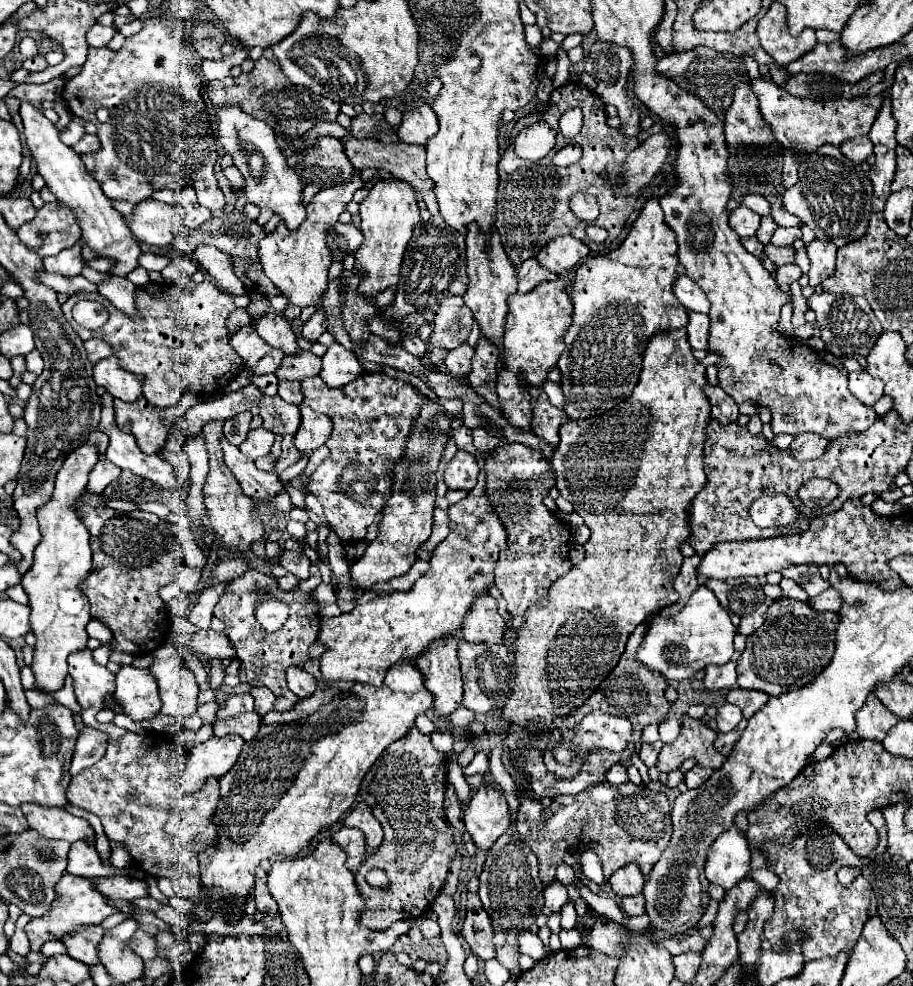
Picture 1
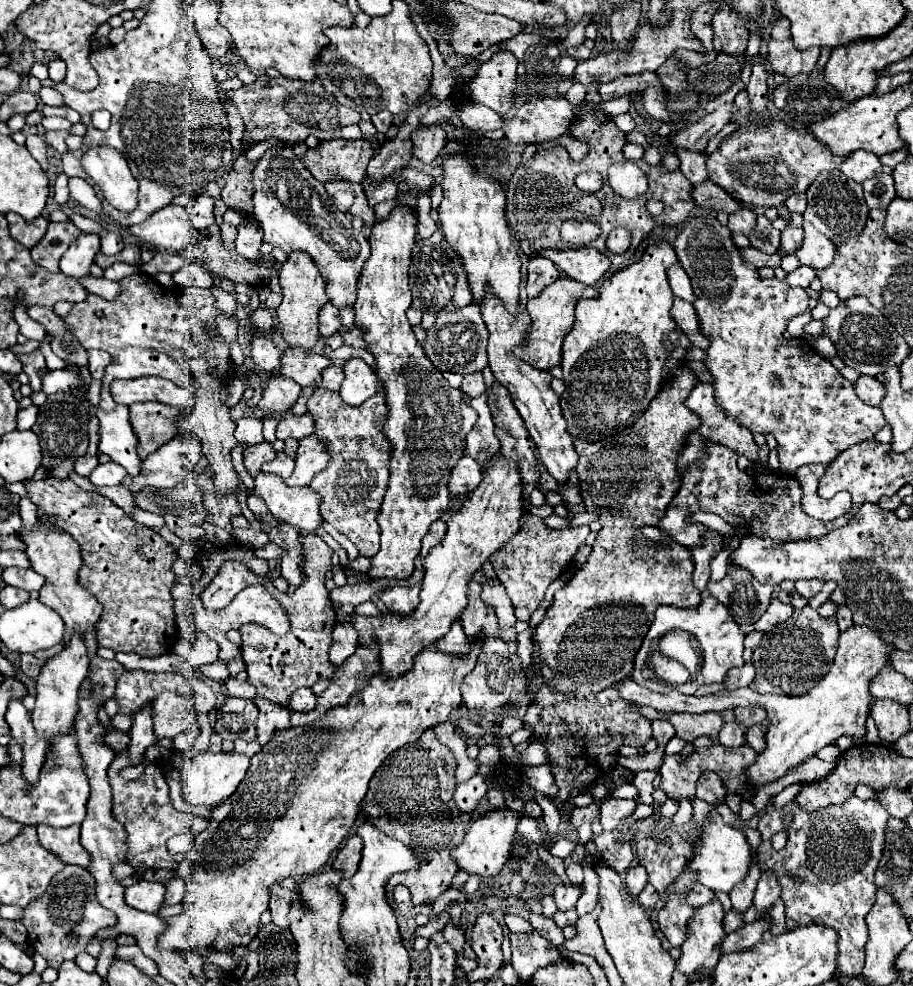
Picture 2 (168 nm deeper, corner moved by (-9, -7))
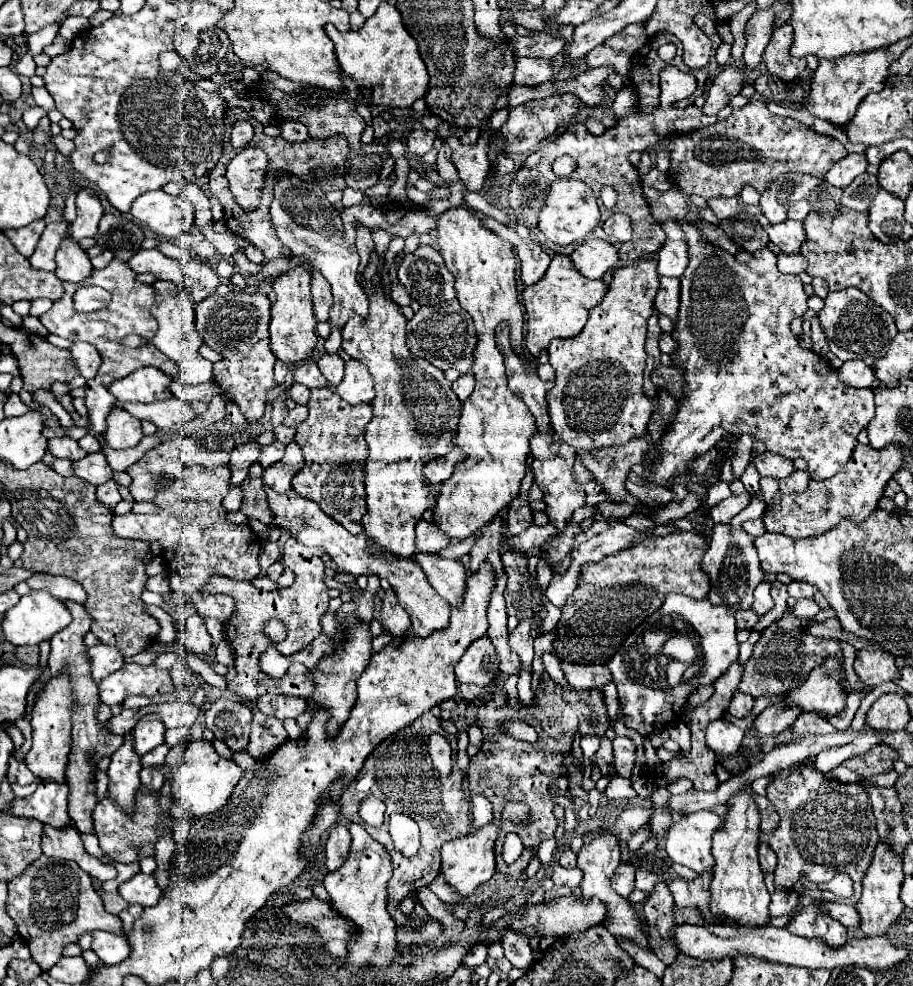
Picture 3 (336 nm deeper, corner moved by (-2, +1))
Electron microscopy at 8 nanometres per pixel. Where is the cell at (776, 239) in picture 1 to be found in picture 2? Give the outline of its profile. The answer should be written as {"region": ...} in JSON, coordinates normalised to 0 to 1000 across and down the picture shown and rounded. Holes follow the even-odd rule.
{"region":[[[861,229],[857,233],[857,252],[863,256],[863,258],[870,258],[874,247],[878,247],[878,241],[881,241],[881,235],[876,231],[870,231],[870,229]]]}

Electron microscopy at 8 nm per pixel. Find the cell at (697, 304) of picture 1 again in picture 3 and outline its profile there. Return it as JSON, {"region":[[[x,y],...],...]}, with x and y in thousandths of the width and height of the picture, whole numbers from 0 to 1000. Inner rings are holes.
{"region":[[[728,225],[726,227],[731,235],[728,247],[720,256],[720,276],[722,280],[735,280],[735,282],[746,282],[750,272],[752,272],[752,247],[748,243],[748,235],[744,231],[744,225]]]}

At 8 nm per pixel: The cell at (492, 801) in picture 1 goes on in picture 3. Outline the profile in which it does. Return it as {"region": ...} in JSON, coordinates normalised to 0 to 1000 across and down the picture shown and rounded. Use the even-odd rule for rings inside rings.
{"region":[[[538,832],[522,844],[516,844],[509,850],[487,854],[483,858],[483,886],[505,909],[514,909],[525,897],[533,895],[542,886],[542,854],[547,848],[547,836],[547,832]]]}

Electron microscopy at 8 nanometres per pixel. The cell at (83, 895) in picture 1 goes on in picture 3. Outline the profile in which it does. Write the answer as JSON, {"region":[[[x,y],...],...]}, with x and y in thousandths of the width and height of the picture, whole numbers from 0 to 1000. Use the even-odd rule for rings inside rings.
{"region":[[[51,868],[38,872],[25,888],[10,897],[8,925],[16,933],[21,949],[34,961],[34,970],[45,984],[54,984],[69,968],[69,961],[84,955],[91,945],[117,943],[133,947],[133,933],[115,925],[113,913],[100,901],[100,888],[82,874]]]}

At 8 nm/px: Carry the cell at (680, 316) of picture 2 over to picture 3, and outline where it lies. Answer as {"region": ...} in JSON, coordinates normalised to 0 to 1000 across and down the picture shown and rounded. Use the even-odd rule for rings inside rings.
{"region":[[[724,282],[724,290],[717,300],[717,312],[722,318],[728,318],[737,329],[744,325],[744,284]]]}

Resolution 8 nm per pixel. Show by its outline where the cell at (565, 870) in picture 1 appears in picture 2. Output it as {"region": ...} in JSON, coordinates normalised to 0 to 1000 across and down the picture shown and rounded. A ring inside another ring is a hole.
{"region":[[[627,874],[622,880],[620,880],[620,888],[627,897],[637,897],[640,892],[640,884],[637,884],[637,878],[633,874]]]}

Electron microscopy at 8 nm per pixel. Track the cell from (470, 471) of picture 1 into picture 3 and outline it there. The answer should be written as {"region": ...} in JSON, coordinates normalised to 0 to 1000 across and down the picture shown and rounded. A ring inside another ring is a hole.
{"region":[[[496,454],[492,460],[483,462],[483,465],[474,465],[468,473],[465,473],[465,483],[472,491],[483,491],[490,485],[494,485],[494,479],[498,477],[501,471],[505,471],[509,467],[507,456],[505,454]]]}

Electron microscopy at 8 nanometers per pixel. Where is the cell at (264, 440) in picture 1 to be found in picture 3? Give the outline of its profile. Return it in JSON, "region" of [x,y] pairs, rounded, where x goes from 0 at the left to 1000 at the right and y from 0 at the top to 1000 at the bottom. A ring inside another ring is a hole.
{"region":[[[279,446],[266,448],[253,456],[253,491],[264,491],[271,485],[273,475],[281,467],[281,462],[284,450]]]}

